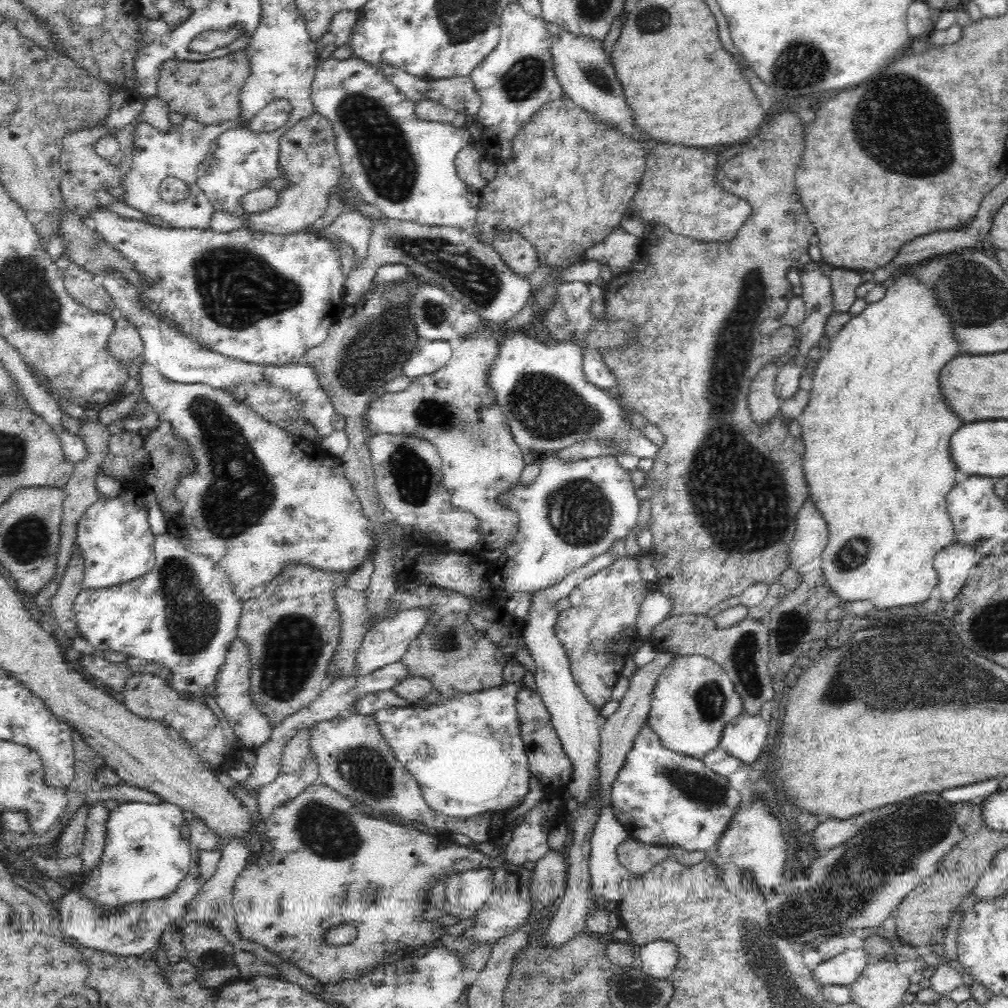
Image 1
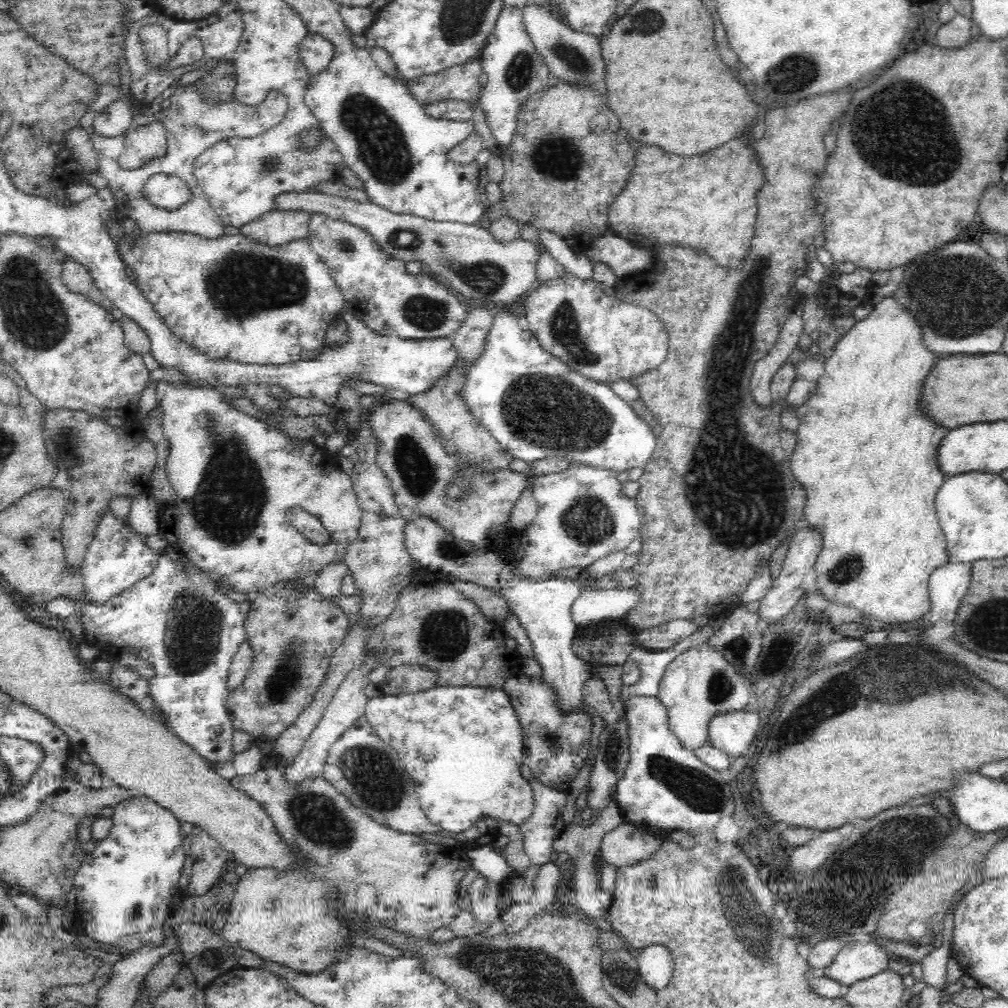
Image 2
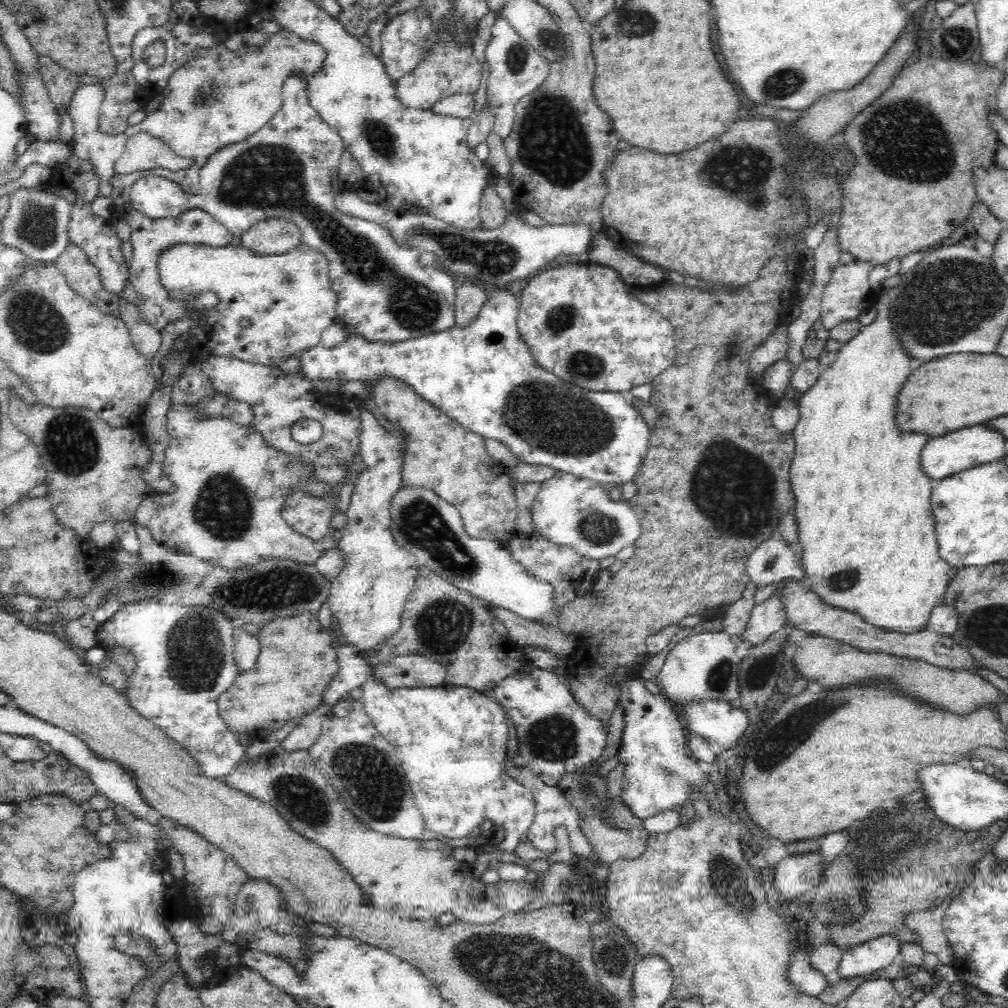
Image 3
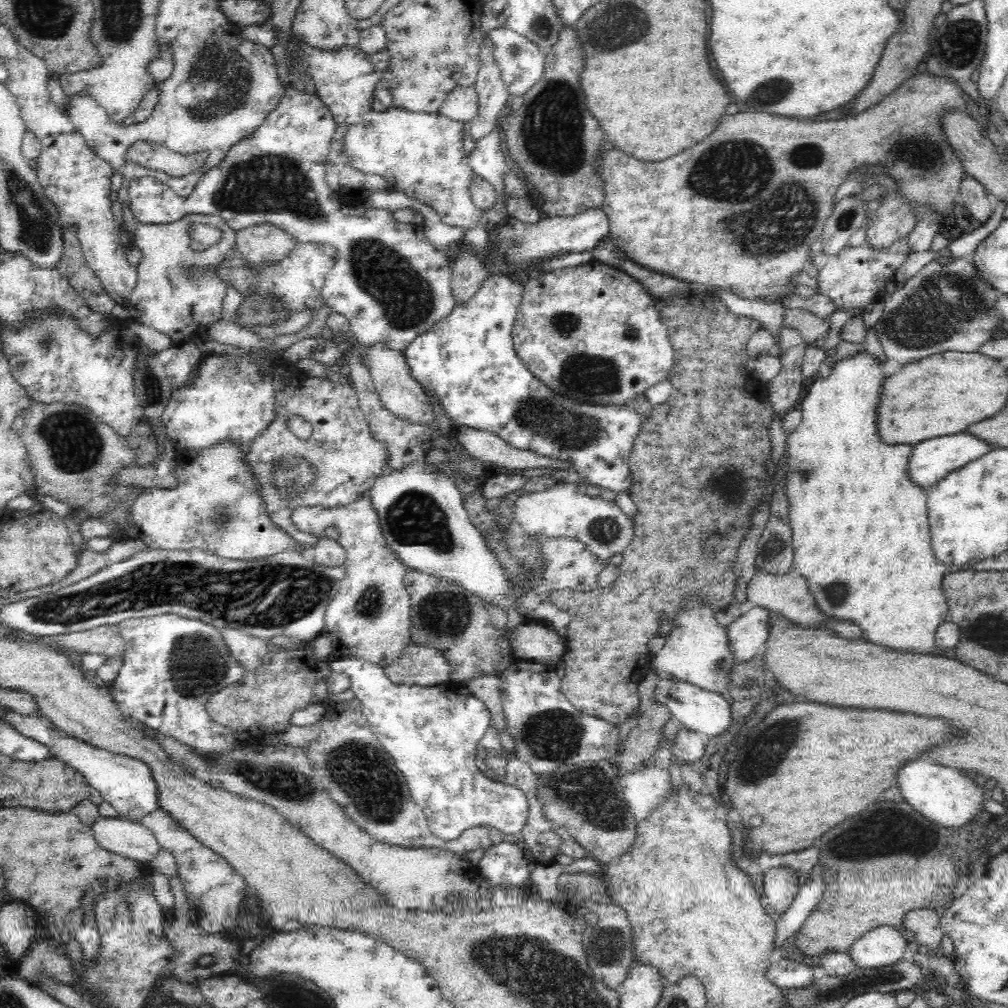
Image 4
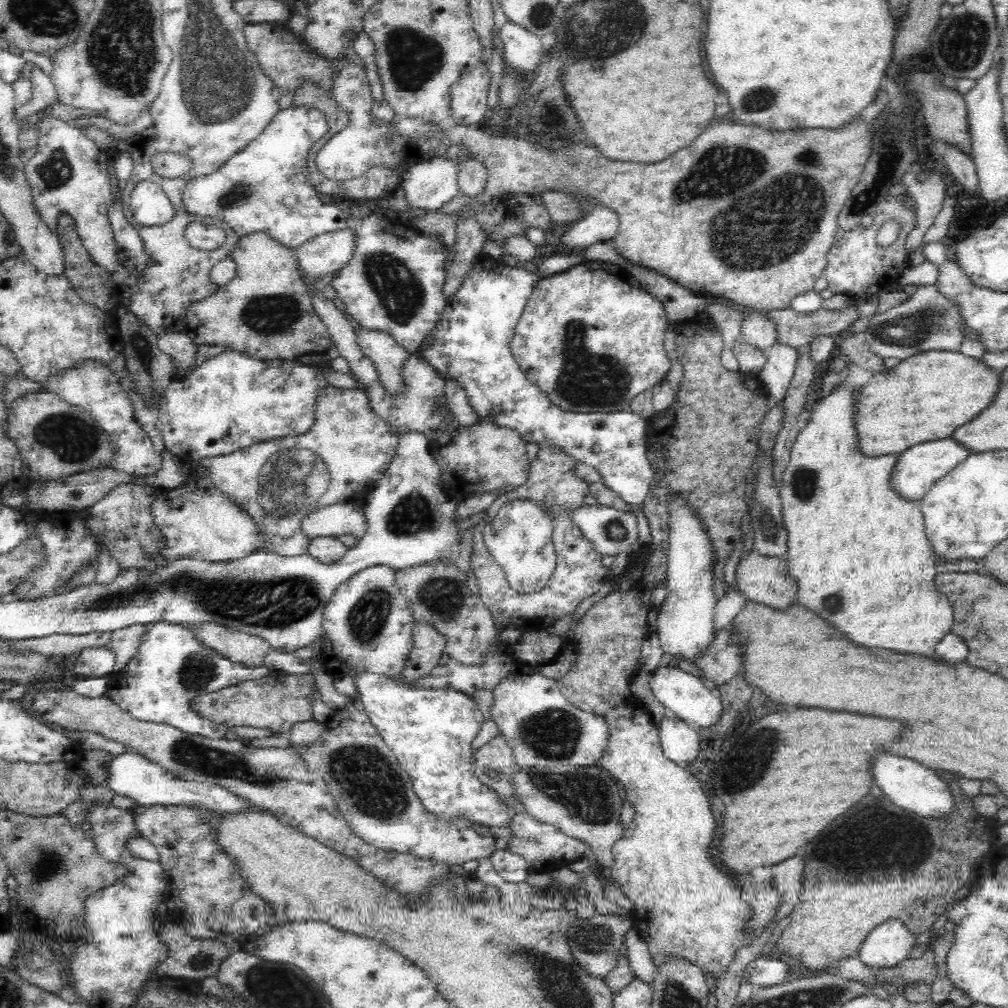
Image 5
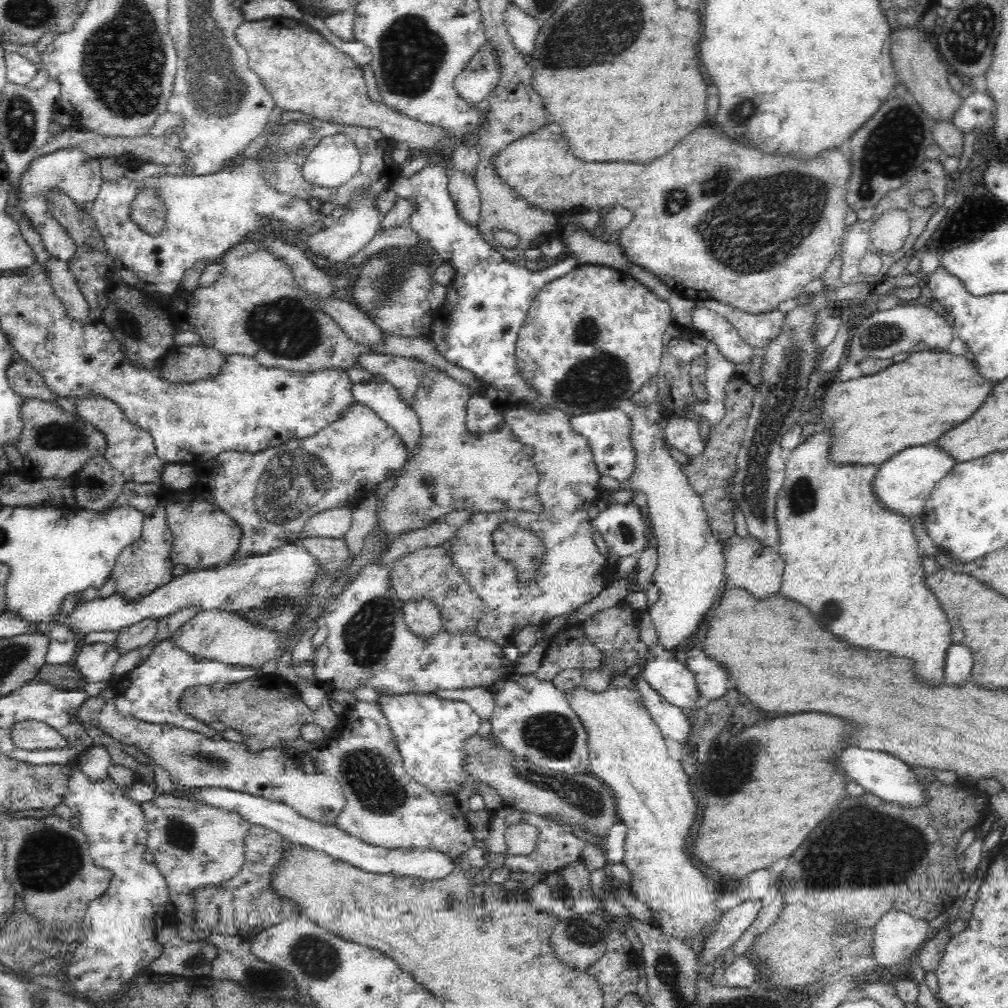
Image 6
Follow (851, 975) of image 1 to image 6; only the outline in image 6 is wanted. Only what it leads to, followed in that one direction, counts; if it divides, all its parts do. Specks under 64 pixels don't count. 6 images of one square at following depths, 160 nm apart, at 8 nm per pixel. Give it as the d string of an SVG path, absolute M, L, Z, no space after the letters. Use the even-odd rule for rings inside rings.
M898 909L885 912L873 930L876 962L890 968L908 959L927 940L930 931L926 919Z

